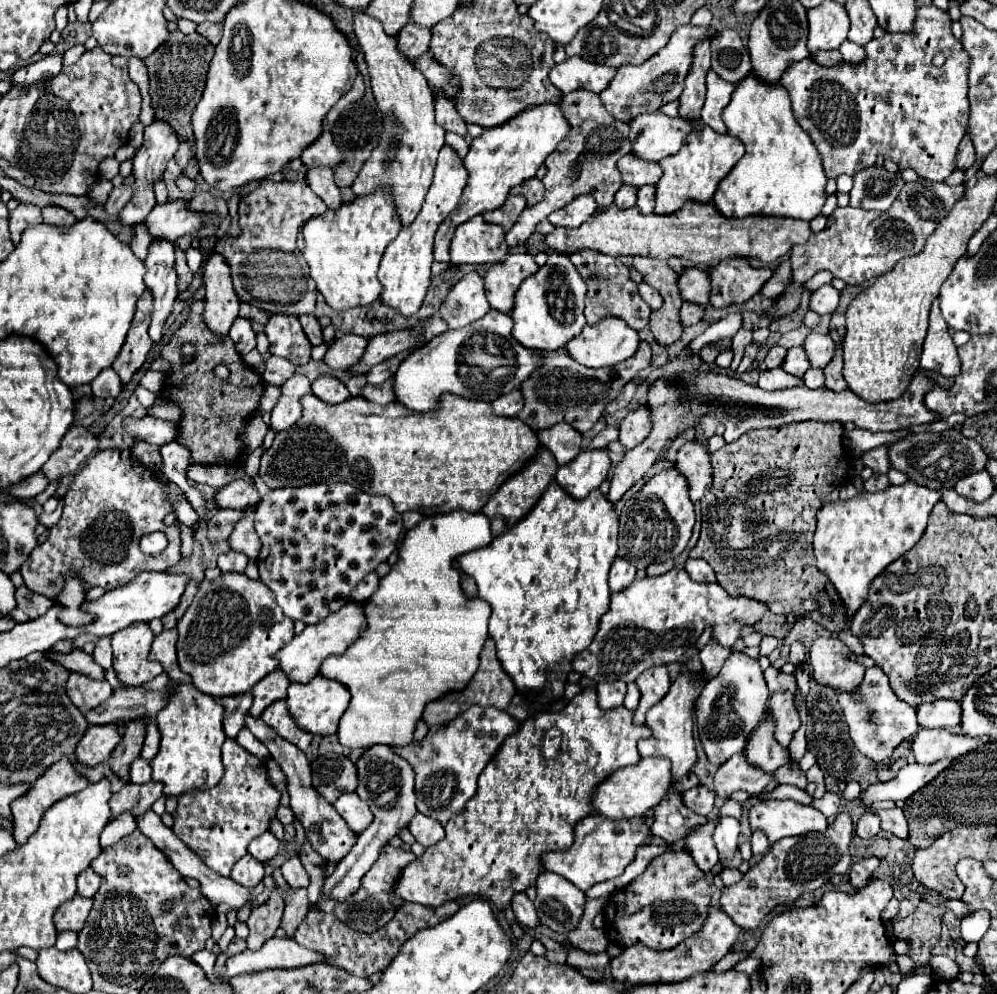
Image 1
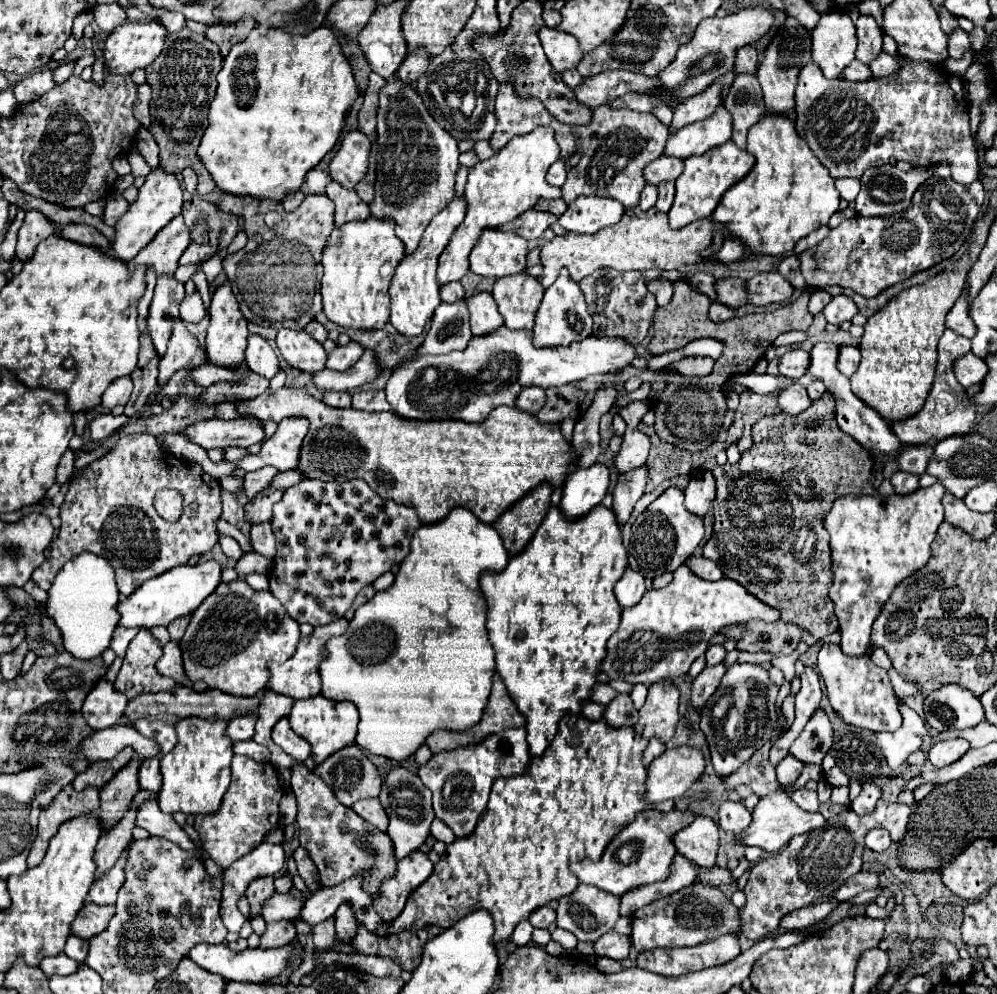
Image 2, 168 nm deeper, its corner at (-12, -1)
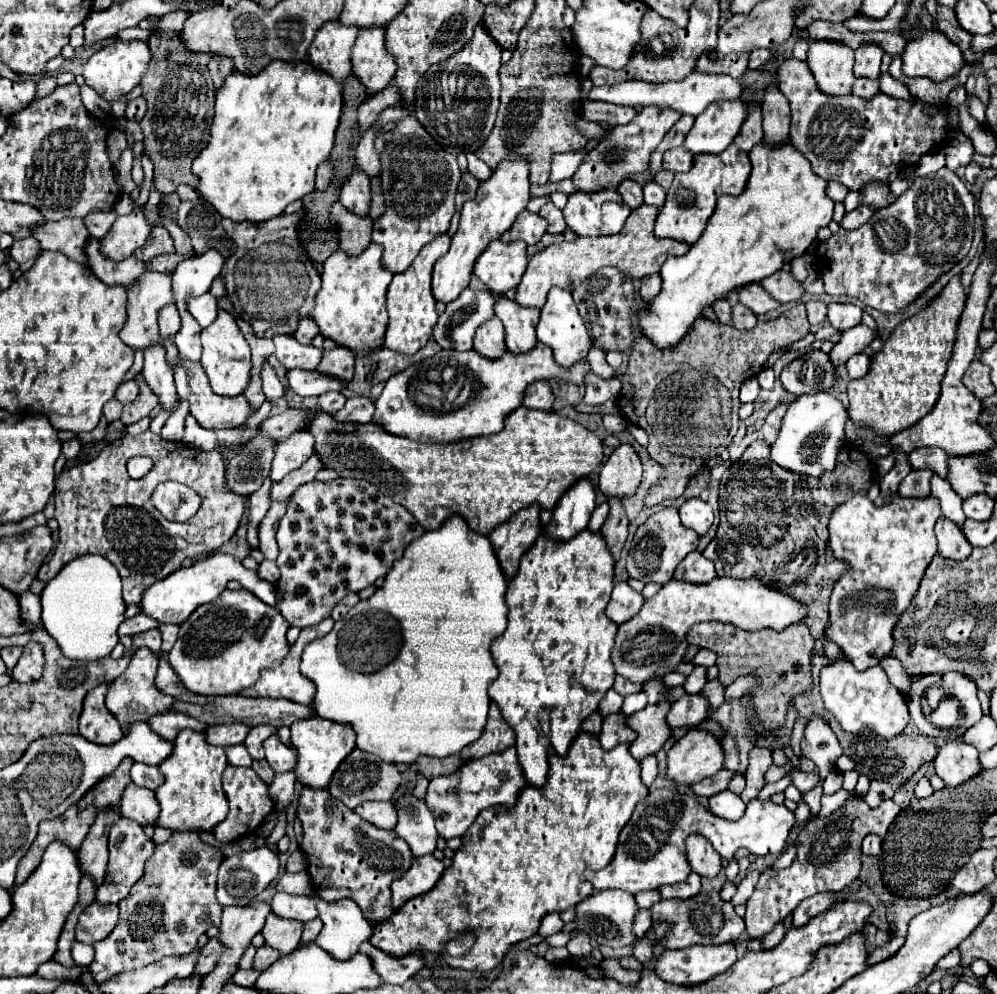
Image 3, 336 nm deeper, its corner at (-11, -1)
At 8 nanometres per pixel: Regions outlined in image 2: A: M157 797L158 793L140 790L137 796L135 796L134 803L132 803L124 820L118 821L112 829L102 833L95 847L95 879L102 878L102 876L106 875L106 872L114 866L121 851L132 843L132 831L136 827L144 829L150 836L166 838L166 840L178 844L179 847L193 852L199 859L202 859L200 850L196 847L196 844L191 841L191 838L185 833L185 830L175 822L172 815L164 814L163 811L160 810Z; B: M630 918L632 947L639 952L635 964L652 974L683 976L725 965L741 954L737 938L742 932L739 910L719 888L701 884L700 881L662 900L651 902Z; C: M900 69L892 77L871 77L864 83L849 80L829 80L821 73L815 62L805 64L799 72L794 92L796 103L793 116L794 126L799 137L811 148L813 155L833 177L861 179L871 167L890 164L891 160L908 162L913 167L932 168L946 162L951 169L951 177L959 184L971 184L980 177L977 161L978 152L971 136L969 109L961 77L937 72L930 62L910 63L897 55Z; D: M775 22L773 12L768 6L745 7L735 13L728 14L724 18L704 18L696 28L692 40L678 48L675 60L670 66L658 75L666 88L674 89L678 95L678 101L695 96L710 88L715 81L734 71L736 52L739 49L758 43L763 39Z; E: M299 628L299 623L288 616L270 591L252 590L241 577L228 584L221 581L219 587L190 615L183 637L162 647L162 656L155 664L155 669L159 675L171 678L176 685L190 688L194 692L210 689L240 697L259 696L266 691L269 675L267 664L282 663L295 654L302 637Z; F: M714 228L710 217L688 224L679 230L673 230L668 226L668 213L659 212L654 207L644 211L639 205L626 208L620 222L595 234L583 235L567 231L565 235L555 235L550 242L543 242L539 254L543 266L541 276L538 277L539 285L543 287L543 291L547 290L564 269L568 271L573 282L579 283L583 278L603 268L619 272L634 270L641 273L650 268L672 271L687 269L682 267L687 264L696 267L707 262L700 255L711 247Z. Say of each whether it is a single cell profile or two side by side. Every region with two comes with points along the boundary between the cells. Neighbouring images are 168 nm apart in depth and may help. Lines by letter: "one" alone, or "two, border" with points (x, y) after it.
A: two, border (156, 798), (150, 796), (138, 806), (134, 817), (134, 824), (136, 826)
B: two, border (736, 935), (723, 934), (687, 947), (655, 947), (639, 953)
C: one
D: one
E: two, border (178, 641), (184, 674), (193, 681), (200, 680), (208, 688)
F: one

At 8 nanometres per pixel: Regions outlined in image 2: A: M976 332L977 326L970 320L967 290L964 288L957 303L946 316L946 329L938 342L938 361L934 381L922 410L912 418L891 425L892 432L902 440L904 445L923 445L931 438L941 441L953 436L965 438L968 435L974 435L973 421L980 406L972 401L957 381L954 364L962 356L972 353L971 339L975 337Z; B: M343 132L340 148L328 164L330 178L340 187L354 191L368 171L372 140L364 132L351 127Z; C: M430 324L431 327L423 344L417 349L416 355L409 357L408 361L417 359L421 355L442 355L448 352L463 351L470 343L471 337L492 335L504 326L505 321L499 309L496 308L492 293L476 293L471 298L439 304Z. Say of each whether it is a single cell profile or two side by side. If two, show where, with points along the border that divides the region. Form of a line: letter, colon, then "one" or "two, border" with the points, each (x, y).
A: two, border (946, 329), (953, 329), (960, 335), (970, 339)
B: one
C: two, border (466, 298), (469, 327), (473, 336)

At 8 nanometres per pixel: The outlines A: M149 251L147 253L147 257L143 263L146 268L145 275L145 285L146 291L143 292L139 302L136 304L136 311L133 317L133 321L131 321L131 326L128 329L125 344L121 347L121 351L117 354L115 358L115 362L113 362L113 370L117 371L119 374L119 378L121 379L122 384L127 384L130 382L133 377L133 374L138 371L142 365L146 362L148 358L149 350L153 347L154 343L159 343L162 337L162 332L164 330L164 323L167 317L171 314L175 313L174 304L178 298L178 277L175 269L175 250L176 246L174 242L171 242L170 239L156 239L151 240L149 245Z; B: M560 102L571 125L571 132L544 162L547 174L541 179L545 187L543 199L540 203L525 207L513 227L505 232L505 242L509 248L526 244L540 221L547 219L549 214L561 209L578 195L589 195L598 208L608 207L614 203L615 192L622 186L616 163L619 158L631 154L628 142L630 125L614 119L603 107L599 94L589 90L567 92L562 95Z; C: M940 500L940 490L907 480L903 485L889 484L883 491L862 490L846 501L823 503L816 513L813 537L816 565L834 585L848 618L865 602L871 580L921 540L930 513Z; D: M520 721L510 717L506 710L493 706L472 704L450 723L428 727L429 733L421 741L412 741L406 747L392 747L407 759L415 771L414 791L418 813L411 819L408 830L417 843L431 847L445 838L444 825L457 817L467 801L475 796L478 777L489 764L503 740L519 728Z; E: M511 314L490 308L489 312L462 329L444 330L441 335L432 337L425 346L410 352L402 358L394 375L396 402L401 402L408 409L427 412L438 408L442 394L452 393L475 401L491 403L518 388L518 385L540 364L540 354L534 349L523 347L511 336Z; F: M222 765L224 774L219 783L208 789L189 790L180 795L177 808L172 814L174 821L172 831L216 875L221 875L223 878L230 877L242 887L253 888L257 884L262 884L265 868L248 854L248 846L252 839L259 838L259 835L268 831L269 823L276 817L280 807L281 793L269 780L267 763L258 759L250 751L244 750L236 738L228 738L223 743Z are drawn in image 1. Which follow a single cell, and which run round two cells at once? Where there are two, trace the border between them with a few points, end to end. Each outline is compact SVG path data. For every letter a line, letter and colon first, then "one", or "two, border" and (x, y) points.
A: two, border (146, 290), (148, 289), (153, 295), (153, 309), (147, 334), (154, 342)
B: one
C: one
D: two, border (418, 813), (421, 812), (426, 816), (431, 816), (443, 825)
E: one
F: two, border (247, 854), (232, 867), (230, 876)

